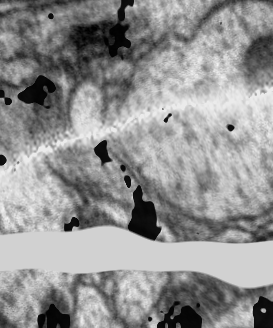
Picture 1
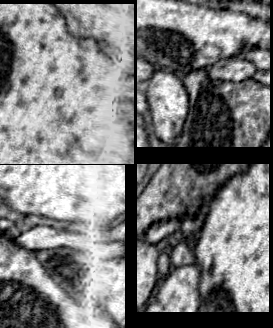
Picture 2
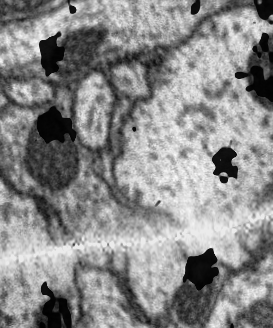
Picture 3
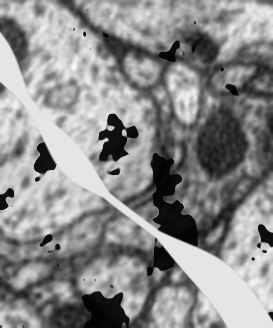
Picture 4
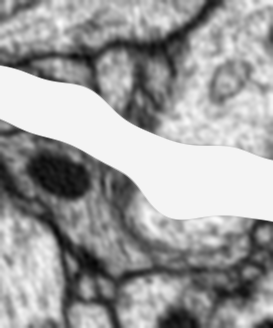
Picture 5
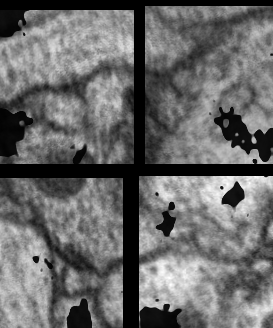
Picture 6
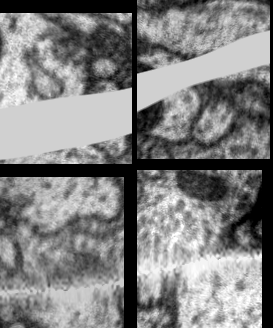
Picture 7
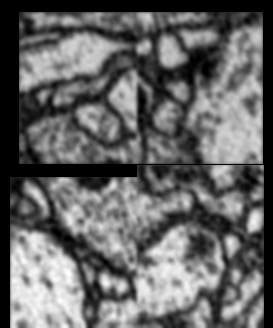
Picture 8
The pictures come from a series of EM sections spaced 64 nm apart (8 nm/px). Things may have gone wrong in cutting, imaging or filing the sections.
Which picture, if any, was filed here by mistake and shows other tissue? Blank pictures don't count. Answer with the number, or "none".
none

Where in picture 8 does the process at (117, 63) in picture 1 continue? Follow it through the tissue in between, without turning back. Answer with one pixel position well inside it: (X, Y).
(167, 116)

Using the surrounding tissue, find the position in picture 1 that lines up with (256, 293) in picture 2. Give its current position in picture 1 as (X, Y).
(21, 309)

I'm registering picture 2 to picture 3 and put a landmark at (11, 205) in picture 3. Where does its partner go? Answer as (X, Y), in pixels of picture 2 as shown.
(250, 197)

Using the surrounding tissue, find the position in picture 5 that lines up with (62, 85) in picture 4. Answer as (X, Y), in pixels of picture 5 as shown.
(227, 73)

